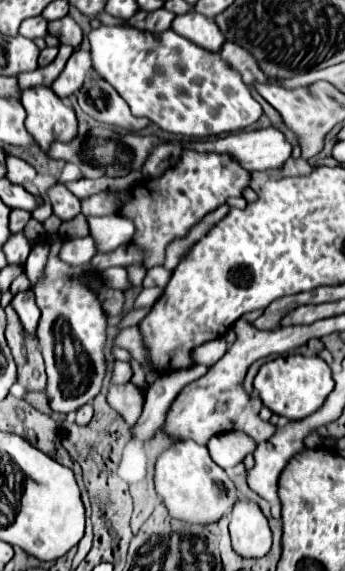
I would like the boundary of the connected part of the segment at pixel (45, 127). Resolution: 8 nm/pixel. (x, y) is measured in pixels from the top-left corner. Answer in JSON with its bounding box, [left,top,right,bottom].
[22,86,78,152]

